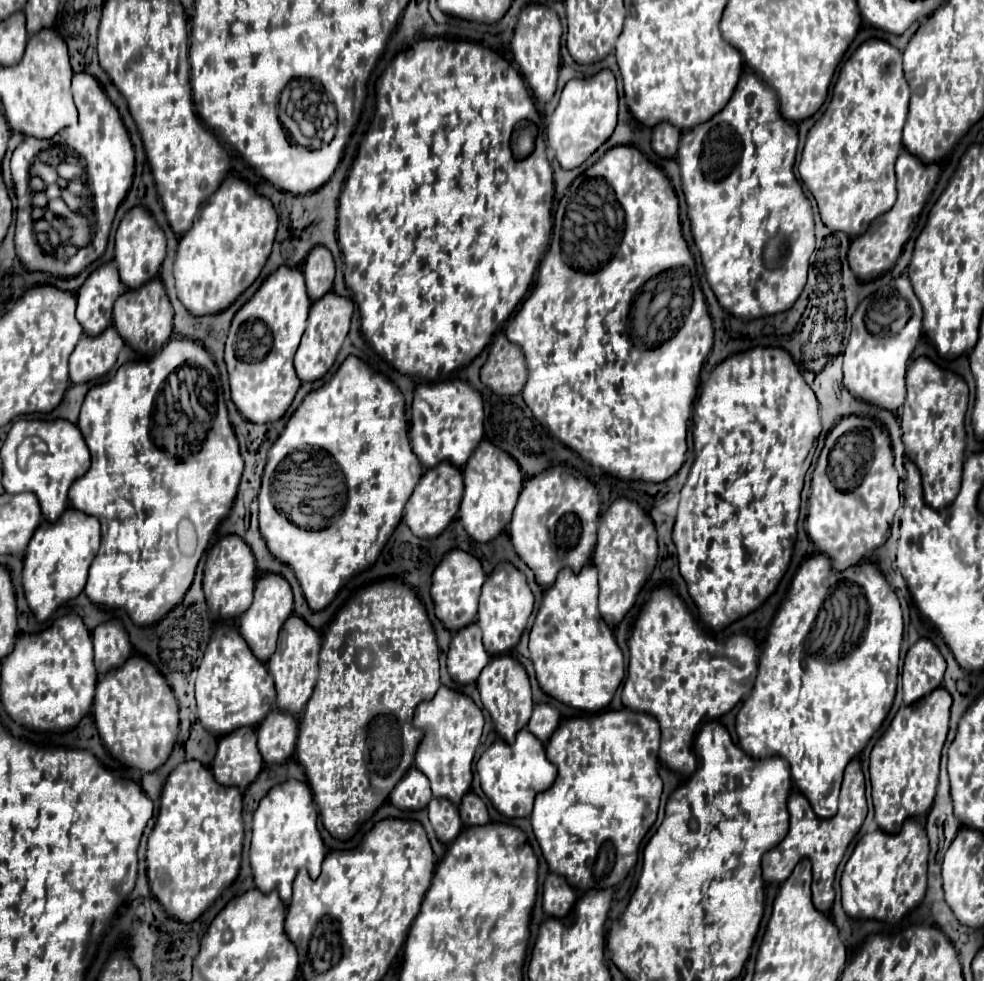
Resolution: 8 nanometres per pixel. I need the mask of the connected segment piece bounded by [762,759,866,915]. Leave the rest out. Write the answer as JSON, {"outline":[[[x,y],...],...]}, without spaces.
{"outline":[[[854,759],[848,763],[844,781],[842,781],[842,791],[840,791],[840,807],[836,817],[832,819],[820,819],[812,811],[808,799],[804,795],[794,793],[788,799],[788,813],[790,813],[790,831],[786,839],[768,851],[762,859],[762,875],[766,883],[784,883],[790,873],[794,871],[796,863],[800,859],[810,859],[812,861],[812,871],[814,871],[814,907],[820,913],[830,913],[832,903],[834,903],[834,873],[836,867],[840,865],[848,845],[860,831],[864,819],[866,819],[866,797],[864,797],[864,773],[860,769],[860,763]]]}

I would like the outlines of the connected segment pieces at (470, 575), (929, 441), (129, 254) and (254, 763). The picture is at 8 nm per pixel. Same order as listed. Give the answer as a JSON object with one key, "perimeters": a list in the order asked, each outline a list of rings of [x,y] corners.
{"perimeters":[[[[450,551],[440,567],[436,567],[434,575],[432,575],[432,601],[436,605],[436,617],[442,621],[444,629],[448,629],[450,633],[456,633],[464,627],[468,627],[470,623],[476,621],[476,611],[478,611],[478,597],[480,597],[480,589],[484,585],[484,571],[482,565],[476,557],[464,553],[464,551]]],[[[920,357],[906,373],[906,403],[902,405],[900,427],[906,457],[922,475],[924,501],[936,511],[946,511],[960,491],[964,463],[964,415],[968,409],[968,385],[962,377],[940,369],[930,359]]],[[[134,207],[126,213],[122,219],[118,231],[116,231],[116,249],[114,249],[114,263],[120,273],[120,281],[128,289],[138,289],[144,283],[152,281],[160,265],[166,257],[166,237],[164,231],[158,227],[158,223],[152,219],[152,215],[144,207]]],[[[248,727],[248,731],[224,735],[224,739],[218,741],[212,773],[220,785],[246,789],[250,783],[254,783],[262,767],[264,761],[256,751],[256,731],[252,727]]]]}

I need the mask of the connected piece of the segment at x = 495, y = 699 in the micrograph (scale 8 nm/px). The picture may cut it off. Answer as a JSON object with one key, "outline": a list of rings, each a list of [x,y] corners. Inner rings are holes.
{"outline":[[[498,655],[496,659],[490,659],[488,667],[484,667],[476,685],[478,685],[480,697],[482,697],[482,705],[484,705],[484,709],[488,709],[488,713],[492,717],[496,733],[504,739],[504,743],[512,745],[516,739],[516,733],[526,727],[526,723],[532,715],[532,707],[534,707],[526,669],[514,657]]]}

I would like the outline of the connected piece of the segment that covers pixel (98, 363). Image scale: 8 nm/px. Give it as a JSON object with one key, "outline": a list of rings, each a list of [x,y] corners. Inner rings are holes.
{"outline":[[[108,327],[104,335],[98,335],[96,339],[88,339],[88,335],[82,335],[74,353],[70,355],[70,381],[72,383],[88,383],[96,377],[106,375],[122,349],[124,341],[120,335],[116,335],[114,327]]]}

